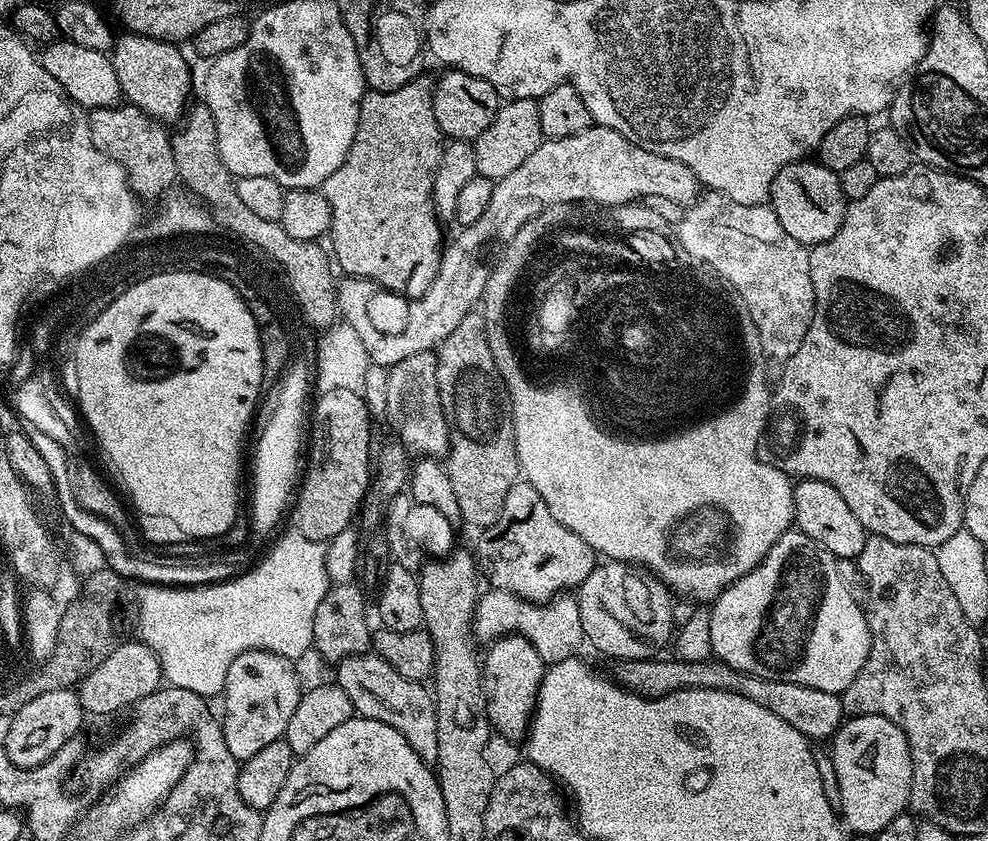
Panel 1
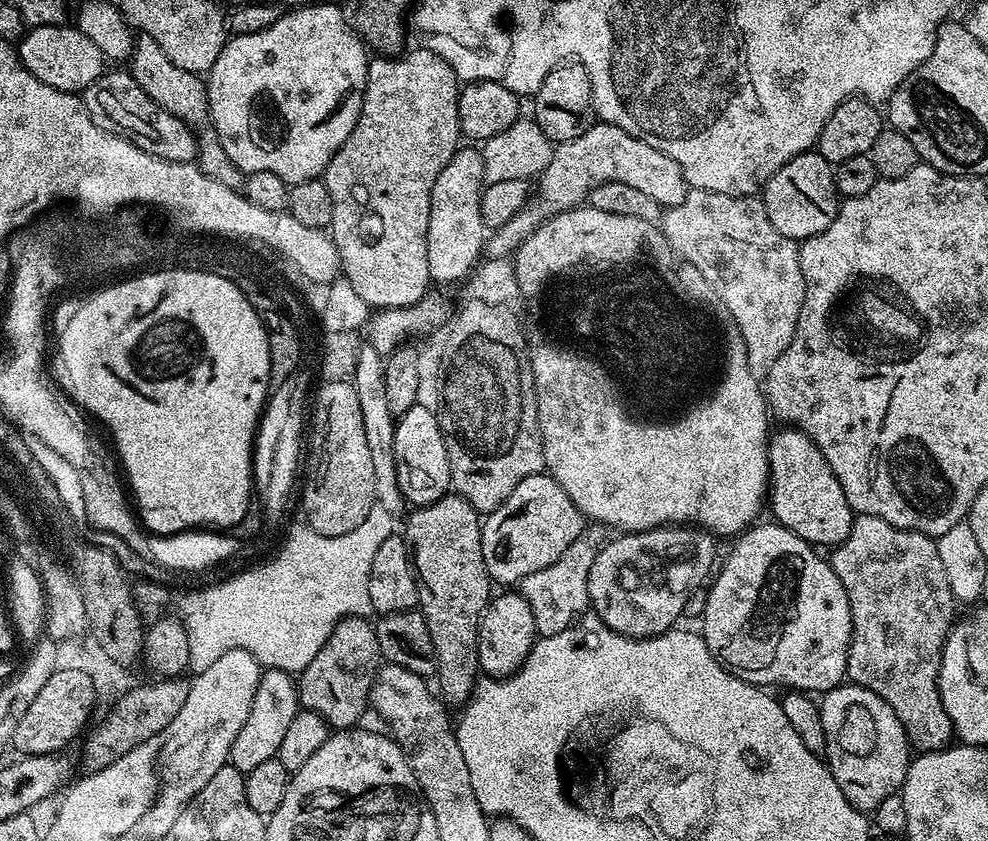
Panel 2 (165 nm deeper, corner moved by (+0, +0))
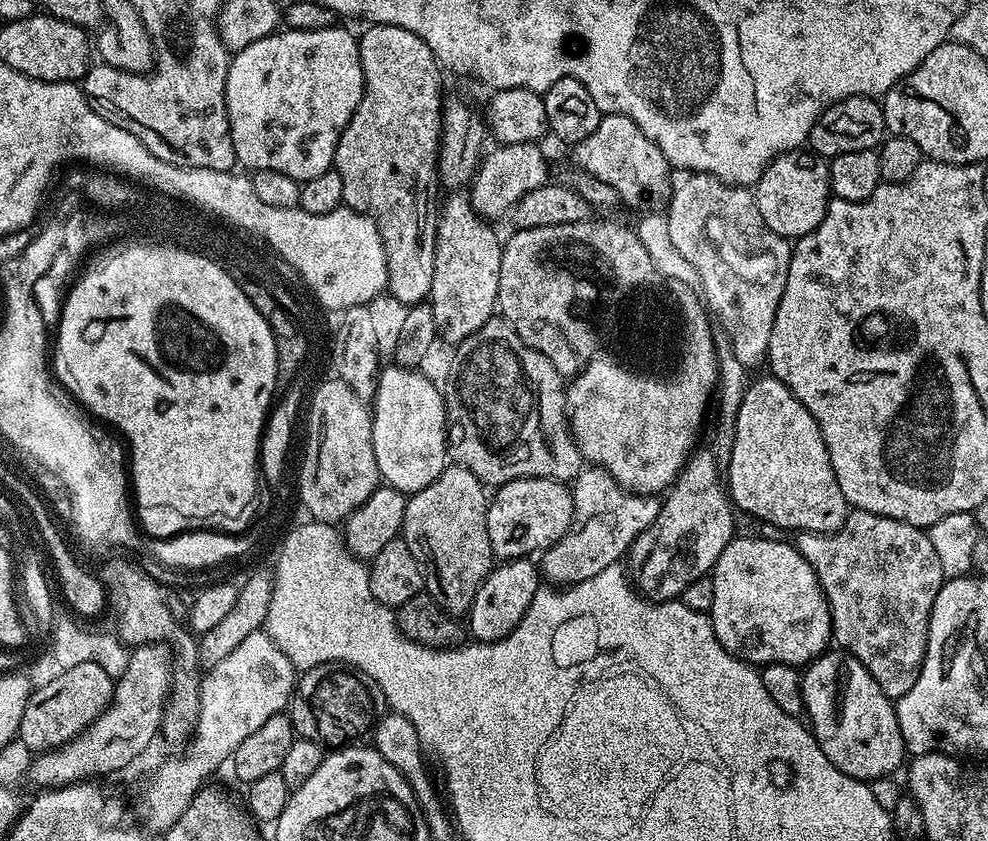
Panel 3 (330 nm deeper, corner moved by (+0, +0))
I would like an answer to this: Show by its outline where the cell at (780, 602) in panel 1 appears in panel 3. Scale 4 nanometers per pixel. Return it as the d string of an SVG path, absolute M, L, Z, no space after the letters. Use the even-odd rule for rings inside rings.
M764 536L733 538L722 550L718 562L712 567L714 602L710 619L718 643L732 656L753 666L765 664L795 664L807 666L829 647L832 640L832 619L818 578L802 558L795 543L767 540Z

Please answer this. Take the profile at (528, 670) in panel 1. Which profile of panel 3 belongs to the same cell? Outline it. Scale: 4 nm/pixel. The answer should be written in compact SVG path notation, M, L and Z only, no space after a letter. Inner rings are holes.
M528 558L505 560L497 563L487 578L478 586L478 594L474 594L474 602L466 617L466 628L473 641L492 644L495 640L506 638L522 622L526 610L530 610L530 602L534 602L534 594L542 587L542 572L532 565Z

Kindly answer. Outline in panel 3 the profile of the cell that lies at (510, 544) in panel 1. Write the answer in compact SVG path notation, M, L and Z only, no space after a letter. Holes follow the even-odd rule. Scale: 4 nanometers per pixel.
M535 478L531 480L512 480L508 484L499 485L495 489L496 497L491 497L488 505L488 533L490 534L490 546L492 547L493 557L499 558L501 561L505 560L519 560L521 558L531 557L531 552L537 552L537 554L543 553L545 550L552 547L560 541L565 534L568 533L568 527L572 521L572 493L561 481L558 480L537 480Z

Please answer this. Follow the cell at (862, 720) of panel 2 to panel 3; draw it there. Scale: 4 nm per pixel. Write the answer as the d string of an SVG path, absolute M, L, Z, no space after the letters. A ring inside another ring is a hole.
M843 650L832 651L824 651L802 672L800 695L804 698L810 731L822 754L855 780L871 782L879 776L893 775L897 771L895 768L906 760L896 705L882 694L878 682L870 678L866 666L862 666L858 658Z

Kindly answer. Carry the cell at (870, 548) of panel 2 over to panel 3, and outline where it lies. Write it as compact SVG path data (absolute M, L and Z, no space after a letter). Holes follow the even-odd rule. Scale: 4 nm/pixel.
M857 508L849 511L844 524L836 532L831 534L826 532L802 532L795 537L794 543L802 554L802 558L806 558L806 562L810 562L810 566L820 583L820 588L824 592L830 610L830 618L832 619L832 640L835 643L840 643L837 645L843 651L849 652L854 658L858 658L858 662L862 662L862 666L866 666L870 678L874 678L874 682L878 682L882 694L886 694L889 700L893 702L900 700L902 694L906 694L906 690L910 690L910 686L914 686L914 682L918 682L918 674L922 670L922 662L928 645L928 623L934 606L934 598L946 579L942 566L938 563L938 553L934 550L933 544L930 543L927 531L910 526L906 522L898 522L894 518L870 514L866 510Z

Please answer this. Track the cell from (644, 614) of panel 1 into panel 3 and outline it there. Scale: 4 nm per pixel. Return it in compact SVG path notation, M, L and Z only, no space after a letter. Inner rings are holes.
M697 447L667 489L658 518L628 547L626 568L636 591L653 602L674 600L690 582L709 575L734 538L736 520L732 512L734 505L722 483L722 473L715 468L711 447Z

